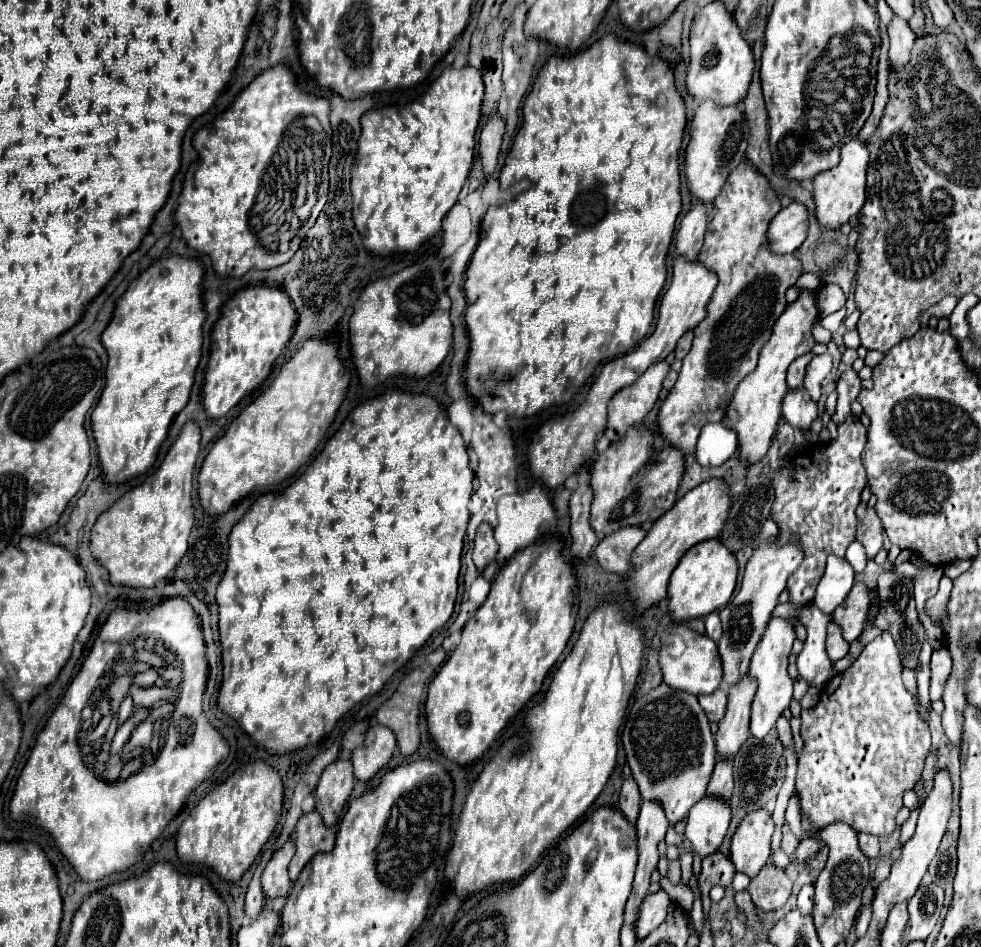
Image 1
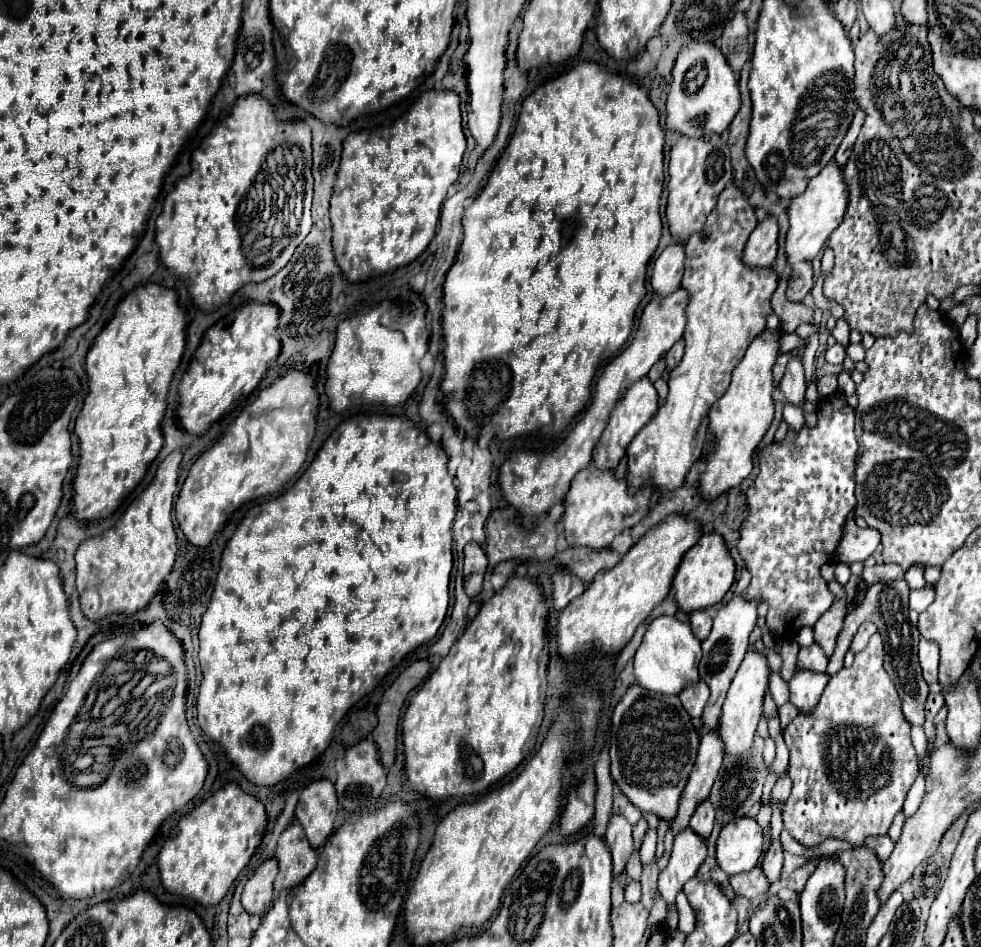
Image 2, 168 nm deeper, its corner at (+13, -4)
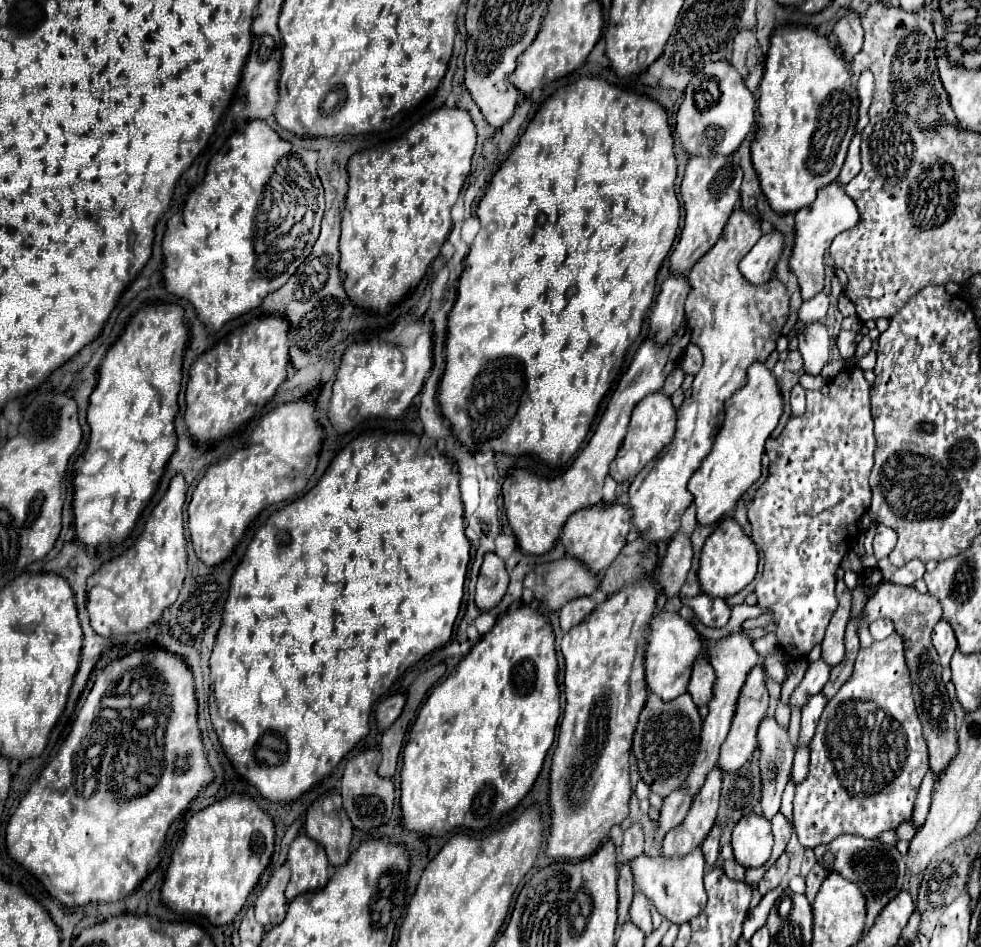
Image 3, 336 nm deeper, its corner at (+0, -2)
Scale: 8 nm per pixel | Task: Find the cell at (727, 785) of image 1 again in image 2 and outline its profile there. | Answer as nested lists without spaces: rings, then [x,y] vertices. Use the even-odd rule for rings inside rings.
[[[702,800],[702,804],[698,804],[696,810],[692,812],[690,828],[694,828],[696,834],[708,838],[712,832],[712,824],[714,824],[714,808],[710,800]]]

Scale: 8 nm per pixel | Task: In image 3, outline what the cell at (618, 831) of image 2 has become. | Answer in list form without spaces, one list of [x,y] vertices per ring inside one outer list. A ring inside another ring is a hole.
[[[629,862],[625,866],[621,866],[621,870],[619,870],[617,892],[619,892],[619,926],[623,926],[623,922],[627,922],[627,918],[629,918],[629,906],[631,906],[633,892],[635,892]]]

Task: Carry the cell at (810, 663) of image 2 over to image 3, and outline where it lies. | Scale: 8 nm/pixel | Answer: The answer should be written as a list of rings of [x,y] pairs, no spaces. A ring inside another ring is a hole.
[[[817,660],[817,662],[809,664],[809,668],[805,672],[805,678],[801,680],[801,684],[793,690],[793,694],[789,698],[789,706],[791,708],[793,706],[803,708],[811,694],[819,694],[821,692],[821,688],[829,680],[829,672],[831,672],[831,668],[823,660]]]

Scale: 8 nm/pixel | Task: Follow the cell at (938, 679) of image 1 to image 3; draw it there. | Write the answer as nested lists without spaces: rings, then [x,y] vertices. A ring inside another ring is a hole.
[[[939,620],[935,624],[935,630],[933,630],[933,646],[939,654],[939,660],[941,660],[941,666],[949,666],[951,662],[951,656],[957,648],[957,642],[955,642],[955,632],[951,630],[951,624],[947,624],[947,620]]]

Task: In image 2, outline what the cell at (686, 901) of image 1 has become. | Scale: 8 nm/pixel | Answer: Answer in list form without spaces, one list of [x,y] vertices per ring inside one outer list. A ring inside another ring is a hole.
[[[649,827],[642,848],[640,849],[640,859],[643,866],[649,865],[654,860],[656,846],[657,831]]]

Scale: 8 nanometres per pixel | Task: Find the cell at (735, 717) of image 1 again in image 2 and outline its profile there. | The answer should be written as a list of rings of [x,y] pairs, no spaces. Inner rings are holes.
[[[716,726],[700,738],[700,754],[696,758],[696,764],[694,764],[694,770],[688,778],[688,784],[682,792],[678,816],[676,816],[674,826],[672,826],[674,834],[688,826],[690,814],[696,808],[696,804],[708,798],[710,788],[714,784],[714,778],[722,766],[724,754],[726,752],[724,752],[724,744],[720,738],[720,728]]]

